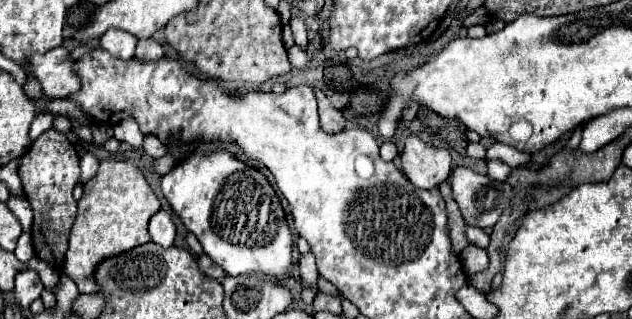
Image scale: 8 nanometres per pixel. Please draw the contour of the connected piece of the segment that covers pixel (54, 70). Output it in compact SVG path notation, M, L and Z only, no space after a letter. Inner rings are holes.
M63 46L53 48L45 54L31 56L31 70L49 98L69 98L77 92L81 80L75 74L73 66L75 60Z

